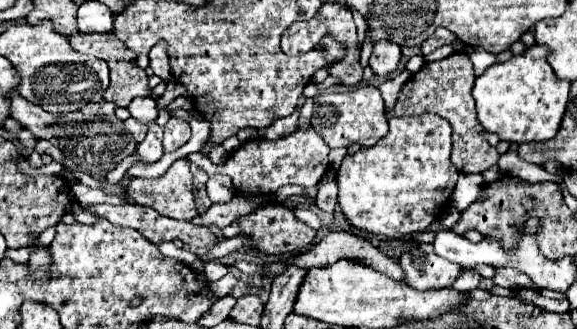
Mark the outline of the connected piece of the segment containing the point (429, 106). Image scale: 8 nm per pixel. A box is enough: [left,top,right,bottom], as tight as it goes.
[388,53,500,173]

